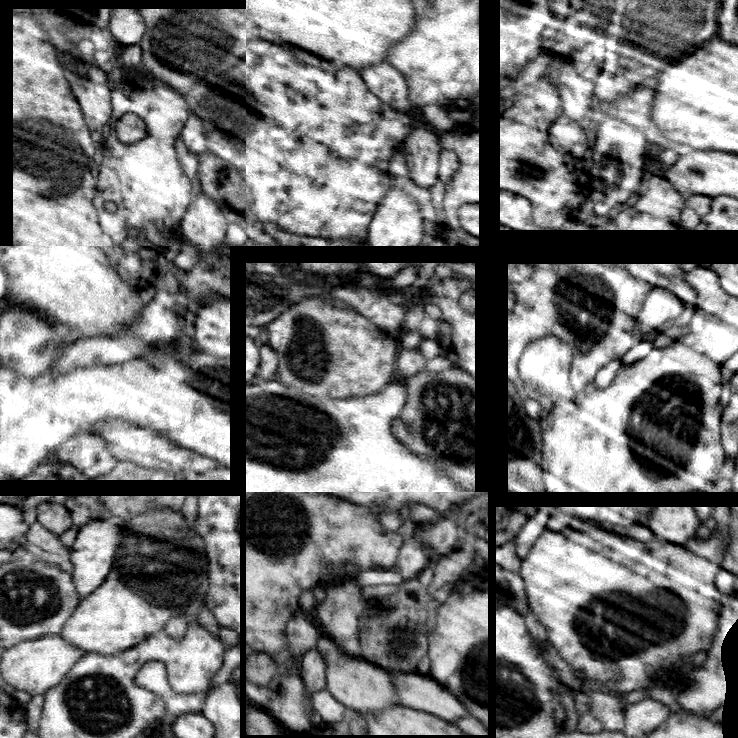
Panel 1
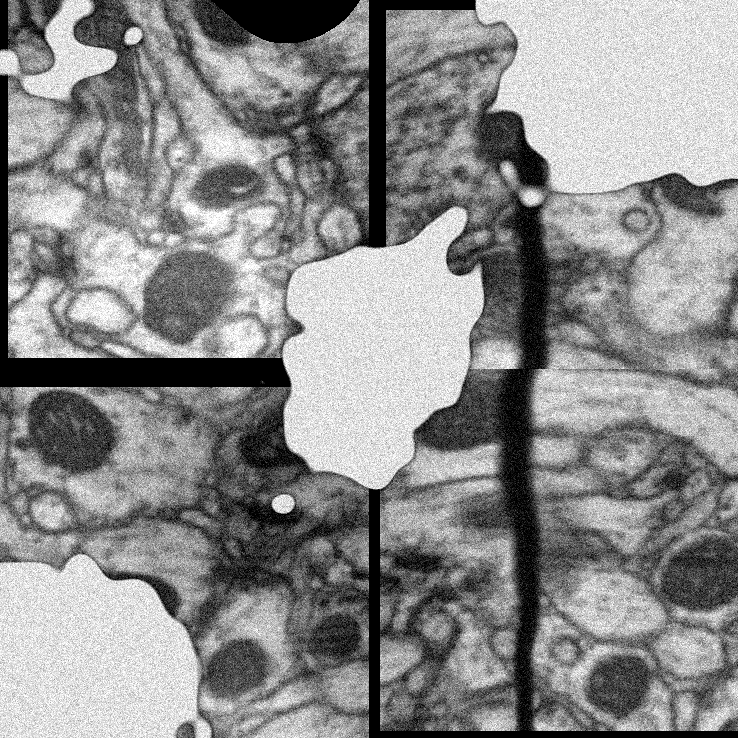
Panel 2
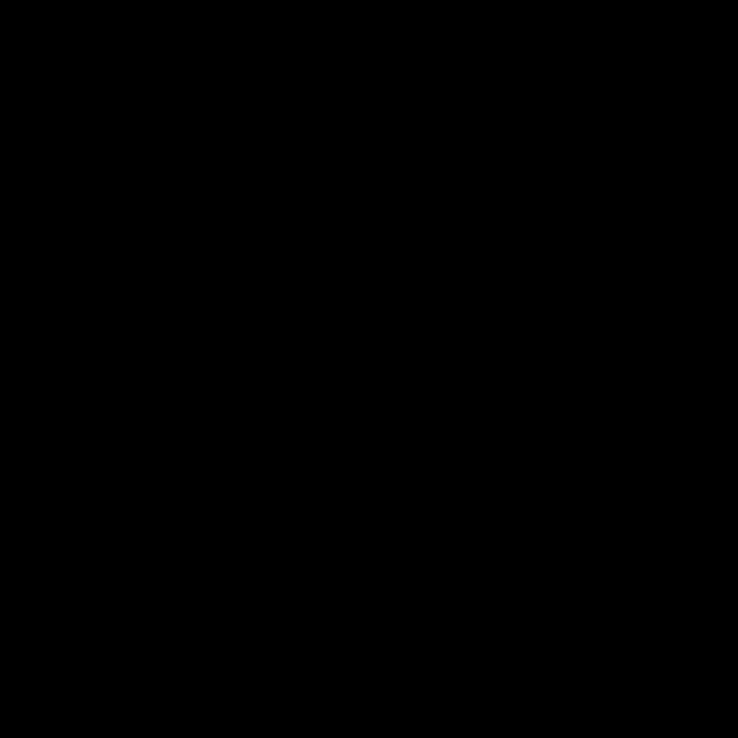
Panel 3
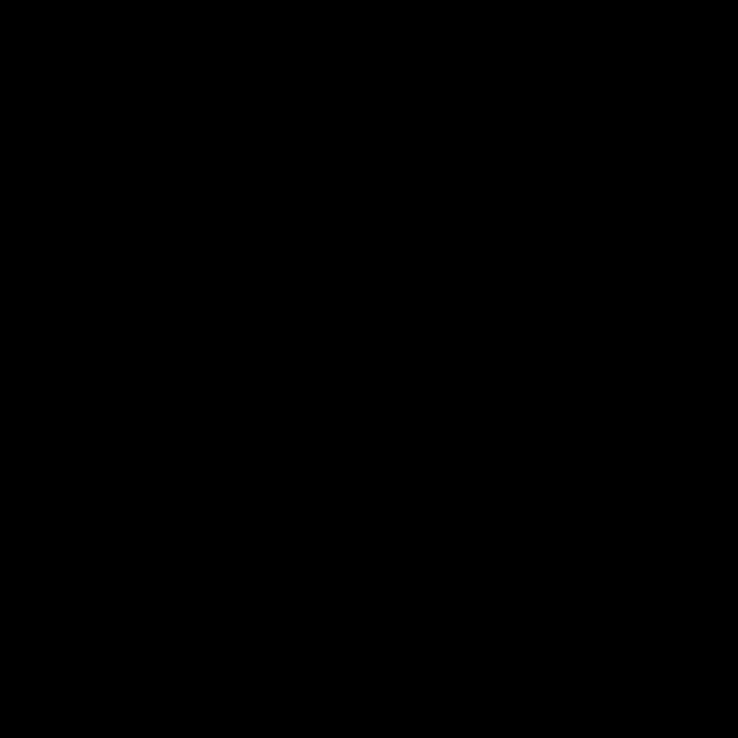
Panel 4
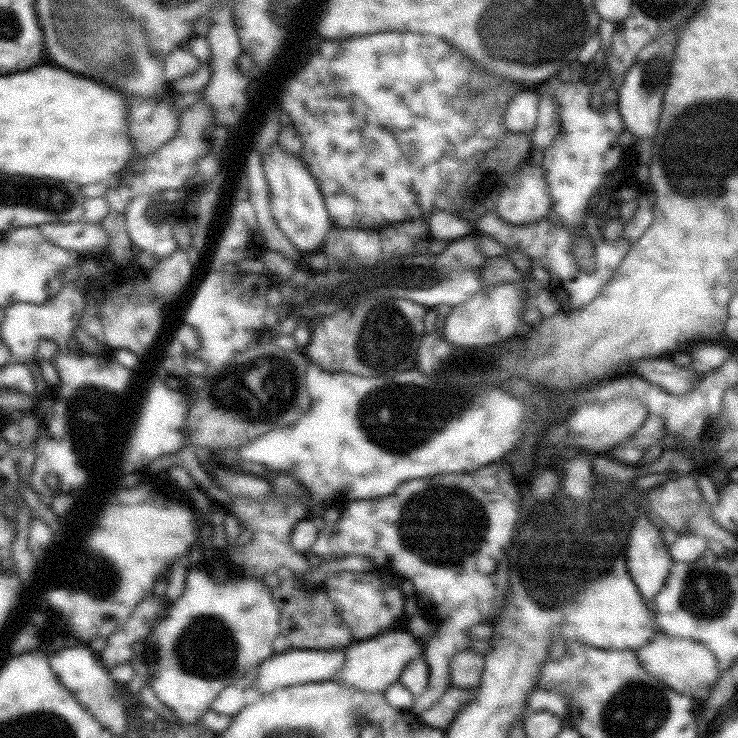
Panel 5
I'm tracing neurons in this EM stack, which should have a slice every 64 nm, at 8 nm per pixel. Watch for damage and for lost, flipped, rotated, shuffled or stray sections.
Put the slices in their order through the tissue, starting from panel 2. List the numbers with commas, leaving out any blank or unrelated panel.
2, 1, 5

